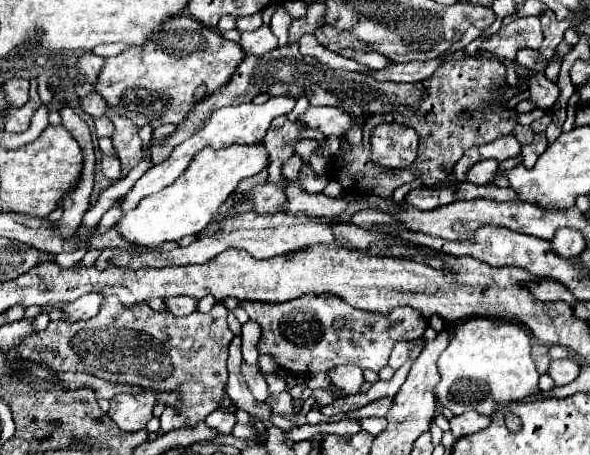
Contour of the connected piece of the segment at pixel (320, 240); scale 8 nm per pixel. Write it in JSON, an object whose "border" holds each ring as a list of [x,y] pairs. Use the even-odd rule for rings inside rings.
{"border":[[[244,212],[240,216],[224,218],[220,224],[220,232],[212,236],[204,236],[194,240],[188,246],[180,246],[172,252],[150,252],[150,254],[118,254],[116,266],[130,266],[134,270],[142,266],[152,266],[152,268],[164,268],[164,266],[186,266],[186,264],[204,264],[216,254],[224,252],[226,248],[240,248],[250,252],[254,258],[272,258],[280,254],[294,252],[296,248],[306,248],[312,244],[334,244],[336,238],[332,236],[332,226],[330,222],[340,222],[340,218],[312,218],[306,214],[270,214],[270,216],[260,216],[254,212]]]}

